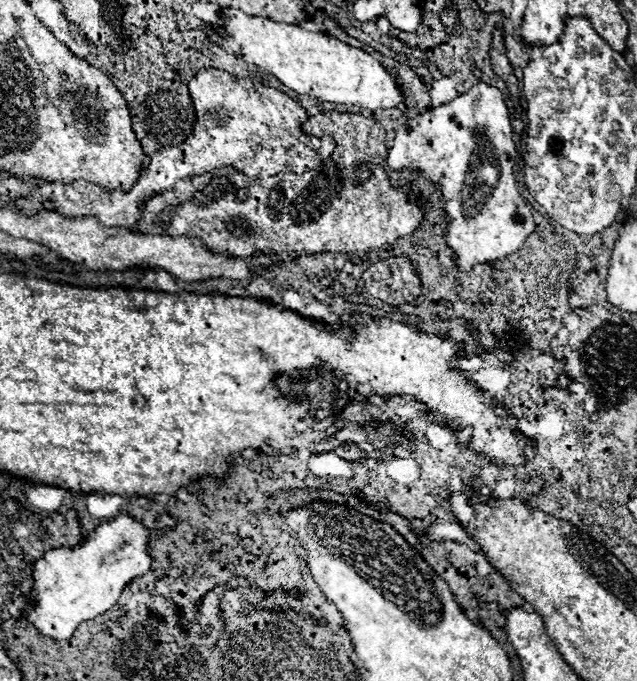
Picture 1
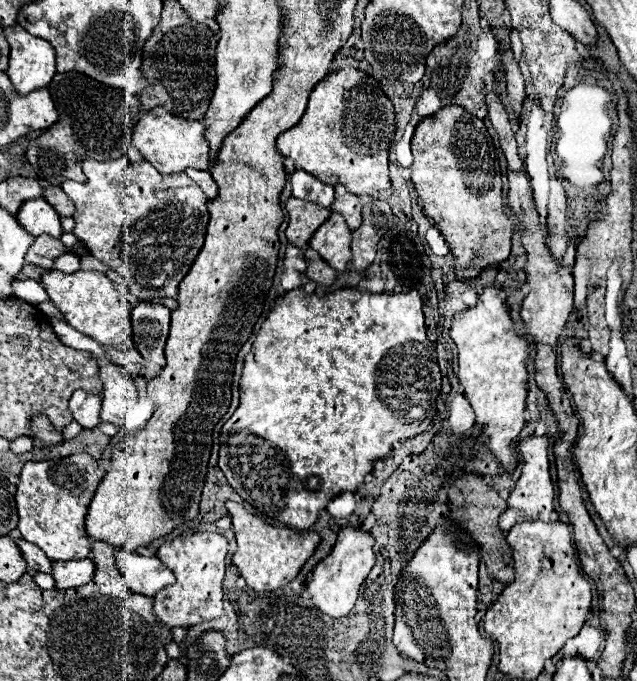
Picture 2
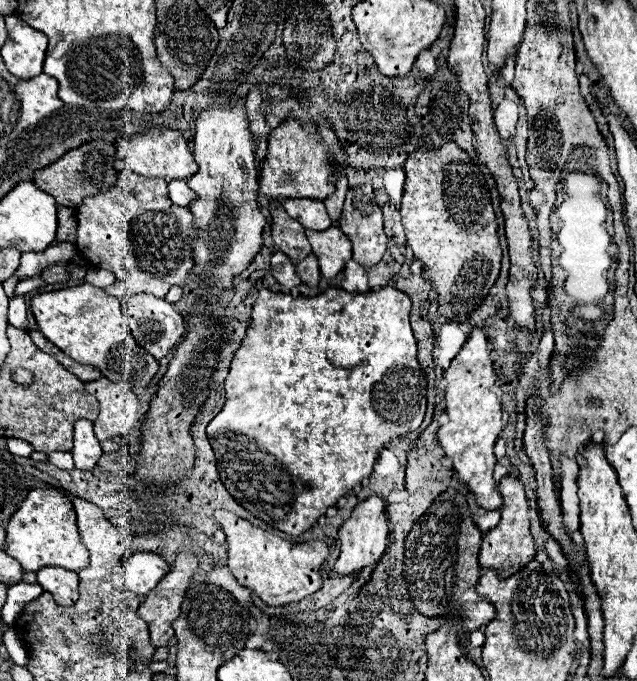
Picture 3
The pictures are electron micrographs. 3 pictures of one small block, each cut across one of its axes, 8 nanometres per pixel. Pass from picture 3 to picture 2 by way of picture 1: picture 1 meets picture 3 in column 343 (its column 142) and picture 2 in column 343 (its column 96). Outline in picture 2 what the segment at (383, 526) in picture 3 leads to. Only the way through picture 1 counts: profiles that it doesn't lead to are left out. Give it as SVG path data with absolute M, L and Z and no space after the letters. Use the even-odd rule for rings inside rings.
M344 526L338 532L338 540L332 548L332 552L314 566L312 570L312 580L306 584L312 602L328 616L332 618L342 618L346 614L350 614L350 610L356 604L358 598L358 590L362 586L362 582L366 580L366 576L370 574L370 570L374 568L374 536L366 530L360 528L352 528L352 526Z

